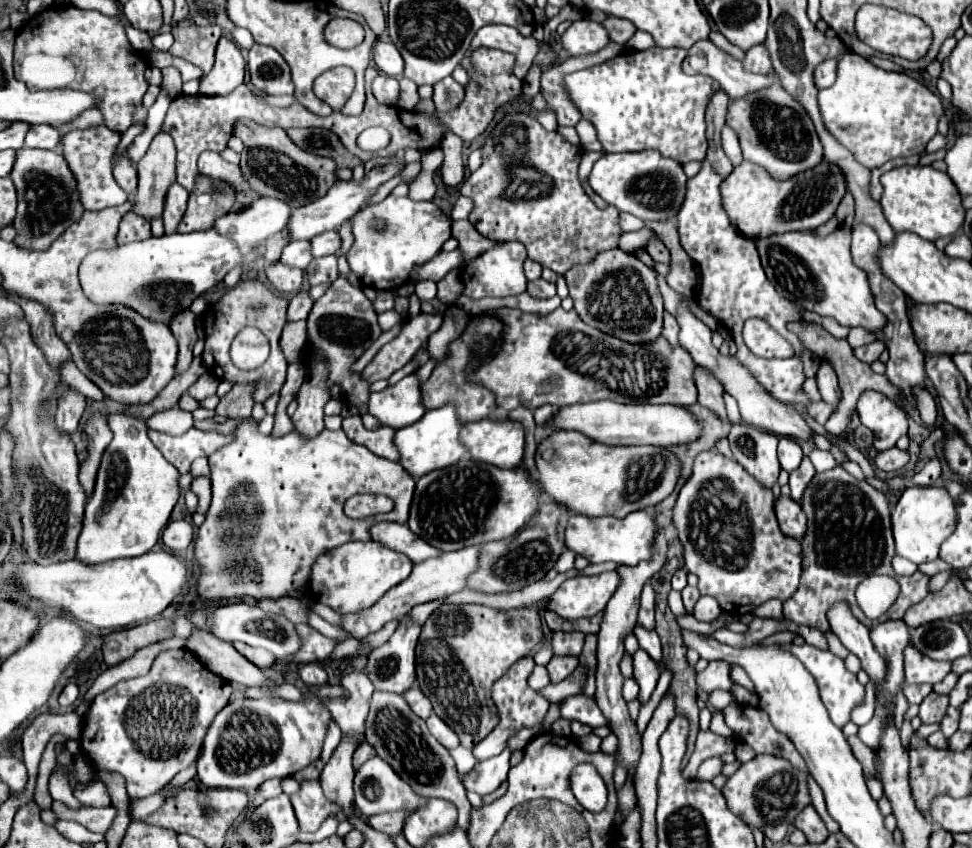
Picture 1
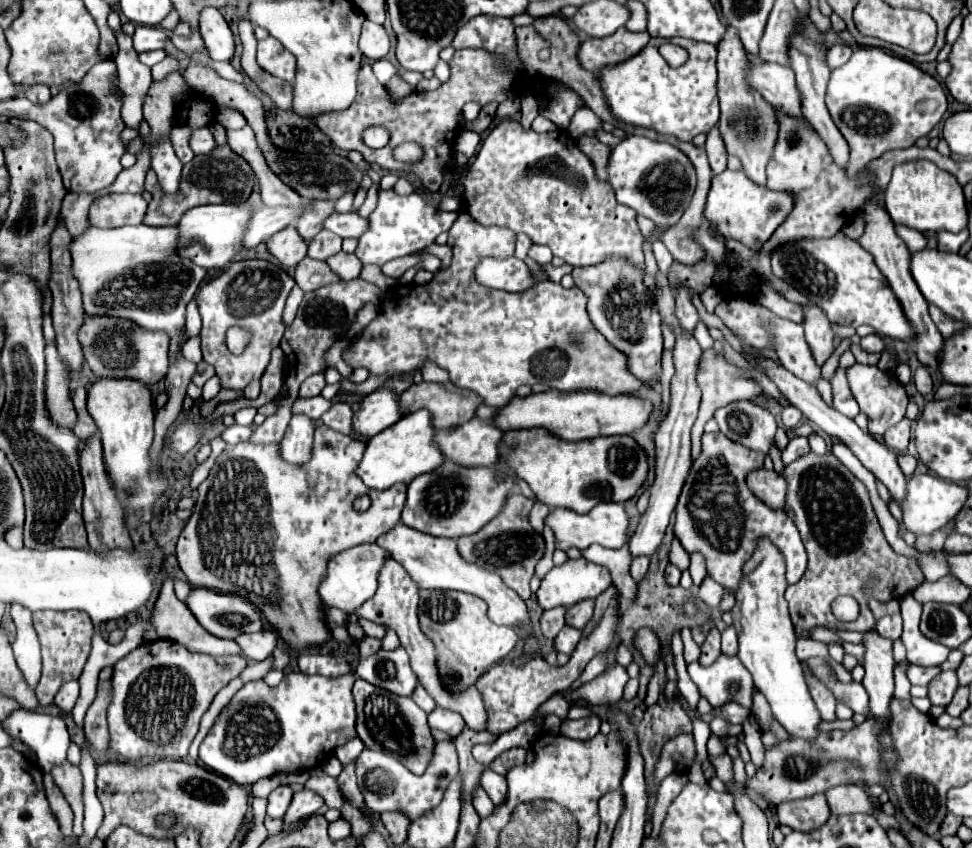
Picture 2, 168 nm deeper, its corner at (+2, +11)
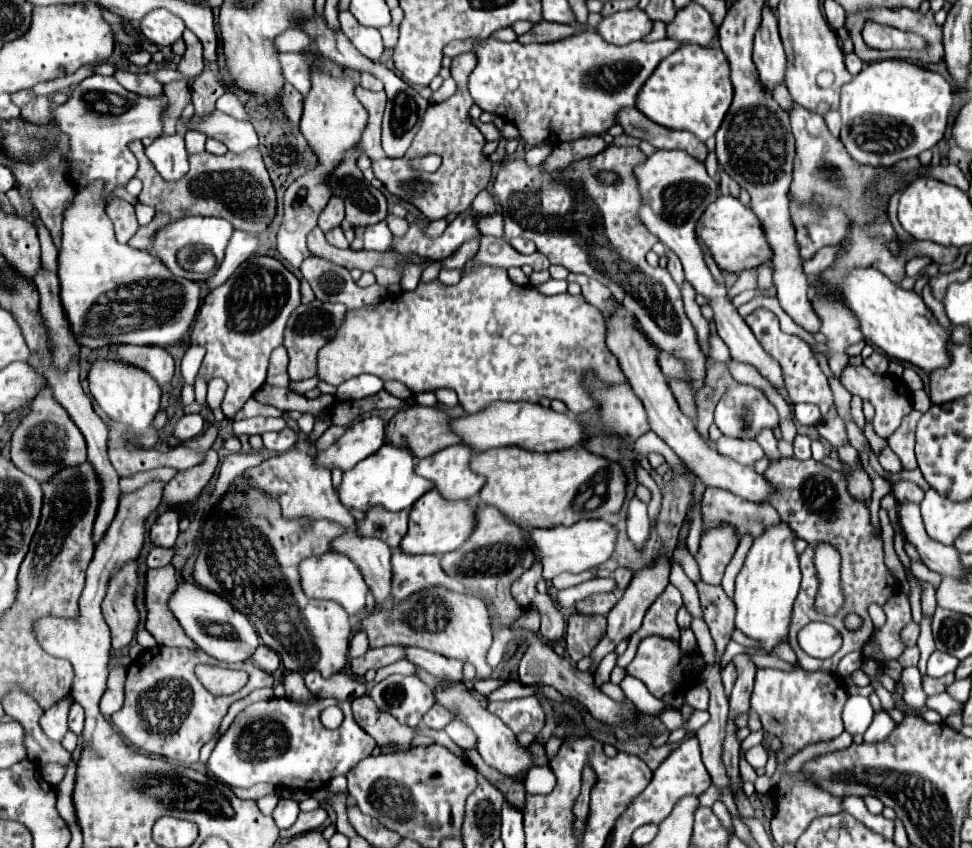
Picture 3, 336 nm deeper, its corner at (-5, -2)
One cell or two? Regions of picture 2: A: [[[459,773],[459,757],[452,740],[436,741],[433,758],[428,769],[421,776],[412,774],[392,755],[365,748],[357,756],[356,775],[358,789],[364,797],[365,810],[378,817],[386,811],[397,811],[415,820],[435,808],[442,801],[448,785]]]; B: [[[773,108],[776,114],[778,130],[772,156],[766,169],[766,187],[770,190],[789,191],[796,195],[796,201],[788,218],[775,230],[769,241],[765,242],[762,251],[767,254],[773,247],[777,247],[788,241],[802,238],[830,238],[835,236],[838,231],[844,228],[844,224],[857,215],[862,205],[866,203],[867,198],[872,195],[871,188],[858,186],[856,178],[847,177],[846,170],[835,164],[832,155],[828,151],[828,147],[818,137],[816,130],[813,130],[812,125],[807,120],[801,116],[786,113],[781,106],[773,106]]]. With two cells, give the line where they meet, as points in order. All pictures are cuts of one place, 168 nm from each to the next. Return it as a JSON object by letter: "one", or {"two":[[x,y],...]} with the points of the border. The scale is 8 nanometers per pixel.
{"A":"one","B":"one"}

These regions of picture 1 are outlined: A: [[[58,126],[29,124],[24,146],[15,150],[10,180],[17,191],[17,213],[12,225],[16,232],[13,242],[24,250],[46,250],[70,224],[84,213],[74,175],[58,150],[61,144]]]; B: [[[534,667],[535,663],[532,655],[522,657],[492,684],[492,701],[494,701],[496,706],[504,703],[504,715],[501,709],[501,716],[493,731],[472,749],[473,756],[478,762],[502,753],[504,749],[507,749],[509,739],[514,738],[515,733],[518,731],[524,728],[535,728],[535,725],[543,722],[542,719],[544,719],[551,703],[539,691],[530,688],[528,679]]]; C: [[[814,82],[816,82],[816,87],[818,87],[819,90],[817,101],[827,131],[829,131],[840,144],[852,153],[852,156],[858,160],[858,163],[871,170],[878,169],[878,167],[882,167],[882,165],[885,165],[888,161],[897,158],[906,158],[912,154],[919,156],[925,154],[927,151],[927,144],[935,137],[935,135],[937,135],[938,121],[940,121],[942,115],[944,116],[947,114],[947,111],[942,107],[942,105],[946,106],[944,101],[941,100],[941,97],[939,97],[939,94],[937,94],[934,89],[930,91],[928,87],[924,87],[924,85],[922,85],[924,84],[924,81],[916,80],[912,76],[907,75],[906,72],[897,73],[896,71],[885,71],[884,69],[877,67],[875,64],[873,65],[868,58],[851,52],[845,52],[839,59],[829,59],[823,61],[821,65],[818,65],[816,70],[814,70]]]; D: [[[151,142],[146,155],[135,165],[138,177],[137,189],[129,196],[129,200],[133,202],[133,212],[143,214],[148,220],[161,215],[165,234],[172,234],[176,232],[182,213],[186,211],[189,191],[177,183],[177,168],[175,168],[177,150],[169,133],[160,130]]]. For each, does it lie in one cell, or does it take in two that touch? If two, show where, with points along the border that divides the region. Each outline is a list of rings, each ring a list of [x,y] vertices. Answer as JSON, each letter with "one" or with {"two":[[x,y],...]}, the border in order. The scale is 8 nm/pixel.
{"A":{"two":[[22,146],[40,148],[57,149]]},"B":"one","C":{"two":[[837,59],[834,82],[830,86],[819,90]]},"D":{"two":[[176,181],[165,192],[161,214]]}}

